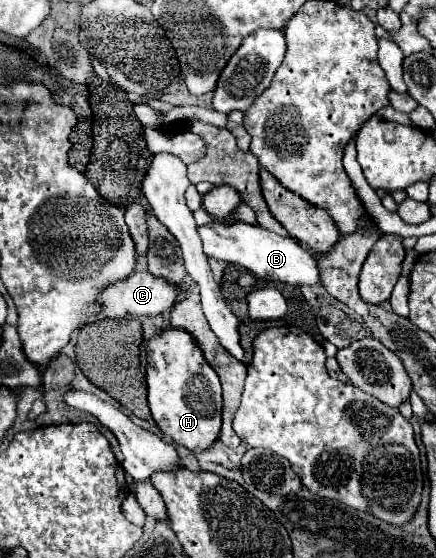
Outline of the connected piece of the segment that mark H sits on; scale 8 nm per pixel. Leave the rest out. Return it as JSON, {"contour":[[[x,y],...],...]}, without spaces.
{"contour":[[[165,329],[147,343],[147,399],[151,415],[173,443],[189,451],[209,449],[221,433],[221,383],[217,373],[203,359],[195,339],[185,331]]]}

